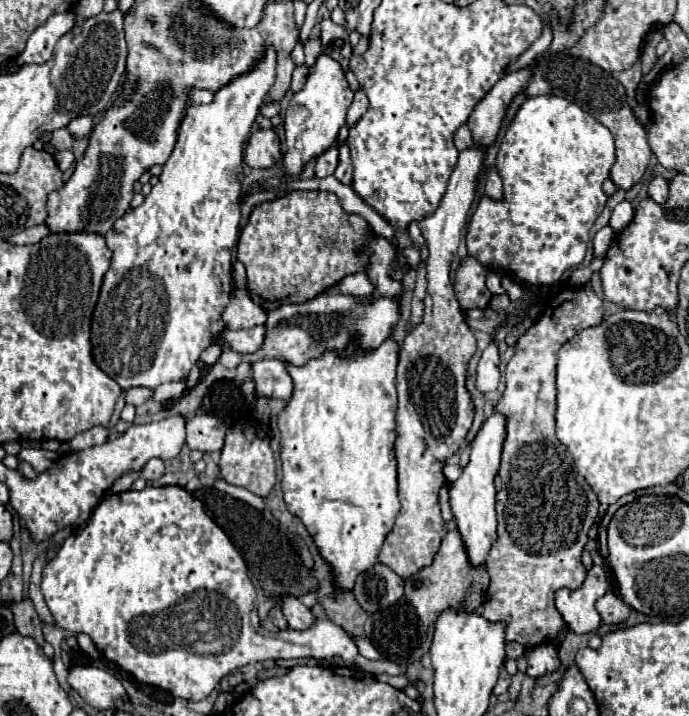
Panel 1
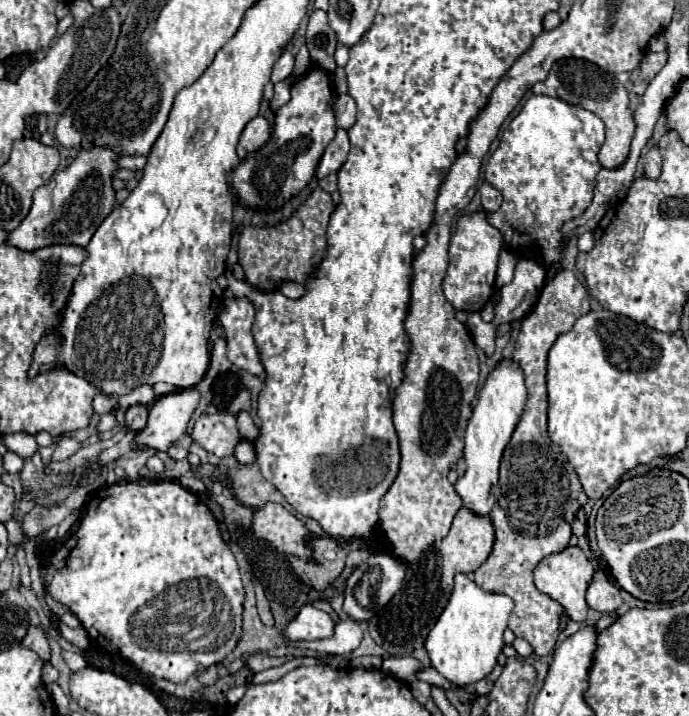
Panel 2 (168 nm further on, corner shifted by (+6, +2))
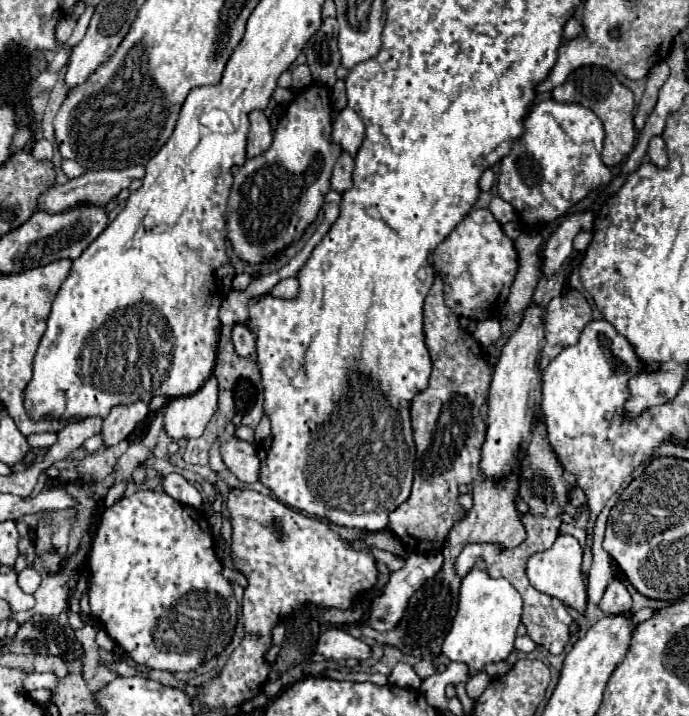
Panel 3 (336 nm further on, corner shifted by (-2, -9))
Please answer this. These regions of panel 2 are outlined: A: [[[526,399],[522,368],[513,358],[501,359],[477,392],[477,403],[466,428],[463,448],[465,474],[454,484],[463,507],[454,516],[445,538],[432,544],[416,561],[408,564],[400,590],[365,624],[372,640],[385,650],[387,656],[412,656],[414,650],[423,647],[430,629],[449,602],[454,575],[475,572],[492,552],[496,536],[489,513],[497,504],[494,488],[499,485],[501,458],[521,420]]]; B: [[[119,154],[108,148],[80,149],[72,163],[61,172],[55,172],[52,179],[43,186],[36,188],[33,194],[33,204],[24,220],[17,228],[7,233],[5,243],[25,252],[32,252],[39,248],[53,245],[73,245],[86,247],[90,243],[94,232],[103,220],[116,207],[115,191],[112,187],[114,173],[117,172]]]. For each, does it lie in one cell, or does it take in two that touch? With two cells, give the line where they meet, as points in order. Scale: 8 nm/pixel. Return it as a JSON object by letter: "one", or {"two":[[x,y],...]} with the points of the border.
{"A":{"two":[[463,507],[467,507],[475,514],[488,515]]},"B":"one"}

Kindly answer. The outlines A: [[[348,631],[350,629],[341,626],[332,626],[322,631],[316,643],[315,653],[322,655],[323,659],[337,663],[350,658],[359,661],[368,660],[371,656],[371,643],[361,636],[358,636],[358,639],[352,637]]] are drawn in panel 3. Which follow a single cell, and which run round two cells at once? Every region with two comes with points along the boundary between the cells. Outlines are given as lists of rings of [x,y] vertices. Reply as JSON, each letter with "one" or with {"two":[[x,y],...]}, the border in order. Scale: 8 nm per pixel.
{"A":"one"}

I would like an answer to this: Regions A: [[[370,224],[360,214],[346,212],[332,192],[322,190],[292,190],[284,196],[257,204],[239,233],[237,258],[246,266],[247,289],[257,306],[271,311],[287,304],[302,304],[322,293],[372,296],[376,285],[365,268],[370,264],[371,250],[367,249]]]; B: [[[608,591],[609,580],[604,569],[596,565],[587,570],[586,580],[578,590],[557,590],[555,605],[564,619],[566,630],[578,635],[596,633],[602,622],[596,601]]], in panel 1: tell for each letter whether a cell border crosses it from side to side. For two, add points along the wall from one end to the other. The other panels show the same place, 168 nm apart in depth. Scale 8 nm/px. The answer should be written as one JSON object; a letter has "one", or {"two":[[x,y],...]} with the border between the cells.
{"A":{"two":[[364,272],[357,271],[346,275],[327,292]]},"B":"one"}

